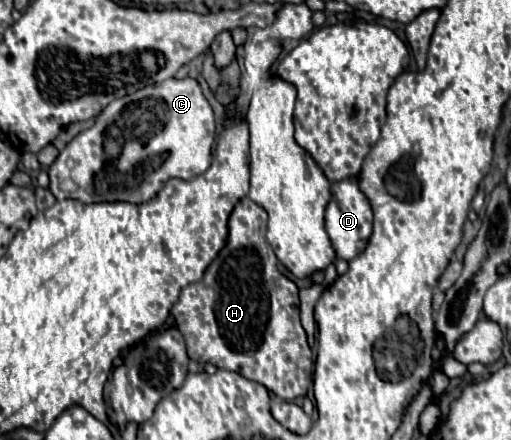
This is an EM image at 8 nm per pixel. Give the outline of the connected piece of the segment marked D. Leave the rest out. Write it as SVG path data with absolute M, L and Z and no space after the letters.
M354 180L332 182L332 198L326 206L326 232L330 236L336 258L352 260L354 256L358 256L366 246L370 230L372 230L370 202L366 202L366 196L358 190L358 184Z

